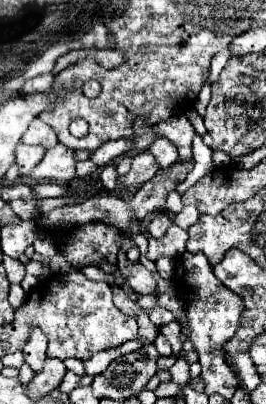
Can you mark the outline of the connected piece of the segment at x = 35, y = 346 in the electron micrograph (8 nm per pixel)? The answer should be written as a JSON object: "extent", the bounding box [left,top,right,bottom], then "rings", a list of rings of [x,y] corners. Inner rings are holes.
{"extent":[22,330,46,374],"rings":[[[34,330],[34,334],[30,336],[30,342],[24,346],[22,354],[24,354],[24,362],[34,370],[34,374],[38,374],[42,370],[44,358],[46,358],[46,336],[42,334],[42,330]]]}

